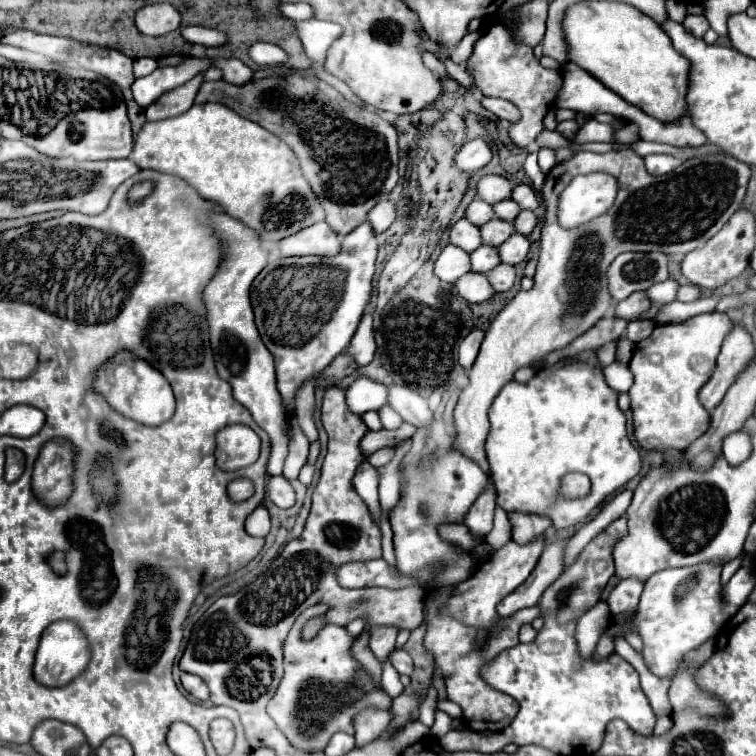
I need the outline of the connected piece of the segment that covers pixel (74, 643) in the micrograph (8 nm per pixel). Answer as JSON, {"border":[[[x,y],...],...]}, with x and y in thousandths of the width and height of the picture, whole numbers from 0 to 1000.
{"border":[[[73,823],[67,825],[52,849],[52,860],[46,868],[46,881],[44,881],[44,892],[46,897],[60,905],[60,907],[83,907],[89,902],[94,902],[102,892],[107,892],[118,876],[118,857],[115,857],[115,847],[110,841],[110,836],[104,833],[104,828],[99,823]]]}

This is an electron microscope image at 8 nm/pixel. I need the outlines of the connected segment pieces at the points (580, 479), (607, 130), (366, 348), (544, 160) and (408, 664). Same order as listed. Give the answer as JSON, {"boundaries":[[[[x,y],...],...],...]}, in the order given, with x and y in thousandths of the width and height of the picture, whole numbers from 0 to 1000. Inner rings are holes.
{"boundaries":[[[[750,627],[745,632],[742,648],[750,656],[771,656],[779,648],[779,635],[774,627]]],[[[782,156],[779,159],[779,175],[763,177],[758,190],[776,190],[776,188],[803,188],[803,190],[811,190],[813,188],[811,169],[806,164],[795,164],[787,156]]],[[[485,410],[475,426],[475,434],[459,460],[459,466],[472,476],[475,484],[485,484],[493,471],[496,471],[496,450],[493,450],[493,421],[491,421],[491,413]]],[[[716,196],[713,198],[713,220],[716,220],[716,225],[724,230],[734,217],[737,217],[734,201],[729,196]]],[[[522,860],[517,873],[520,873],[520,881],[525,884],[528,892],[536,892],[536,894],[546,892],[546,873],[536,860]]]]}

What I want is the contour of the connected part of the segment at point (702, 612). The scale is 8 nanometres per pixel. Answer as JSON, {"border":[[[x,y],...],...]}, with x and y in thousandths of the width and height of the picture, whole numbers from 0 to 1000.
{"border":[[[927,743],[925,749],[893,754],[874,754],[872,759],[864,759],[853,770],[853,780],[845,791],[840,810],[811,815],[806,831],[792,844],[784,870],[798,873],[808,868],[808,862],[813,860],[813,844],[819,841],[824,844],[832,831],[848,841],[851,849],[848,865],[853,870],[856,884],[872,897],[890,894],[909,862],[925,857],[930,849],[948,841],[951,833],[972,815],[972,812],[946,812],[946,791],[948,794],[954,791],[951,759],[954,749],[946,749],[940,743]]]}

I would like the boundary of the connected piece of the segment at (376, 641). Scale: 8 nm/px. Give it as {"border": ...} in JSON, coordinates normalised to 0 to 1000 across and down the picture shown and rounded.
{"border":[[[491,828],[488,831],[488,857],[504,876],[522,857],[525,836],[528,833],[522,833],[522,828]]]}

